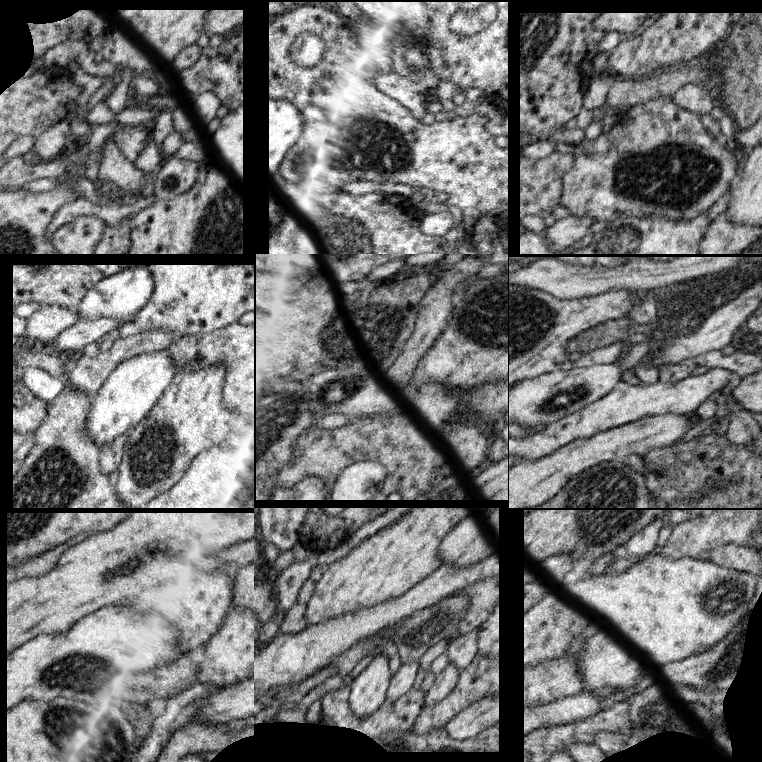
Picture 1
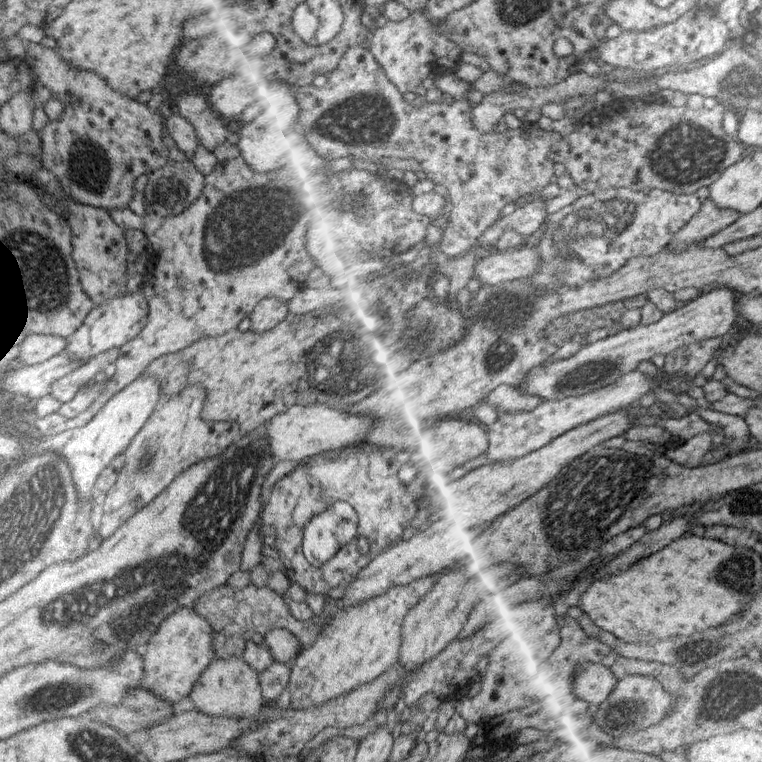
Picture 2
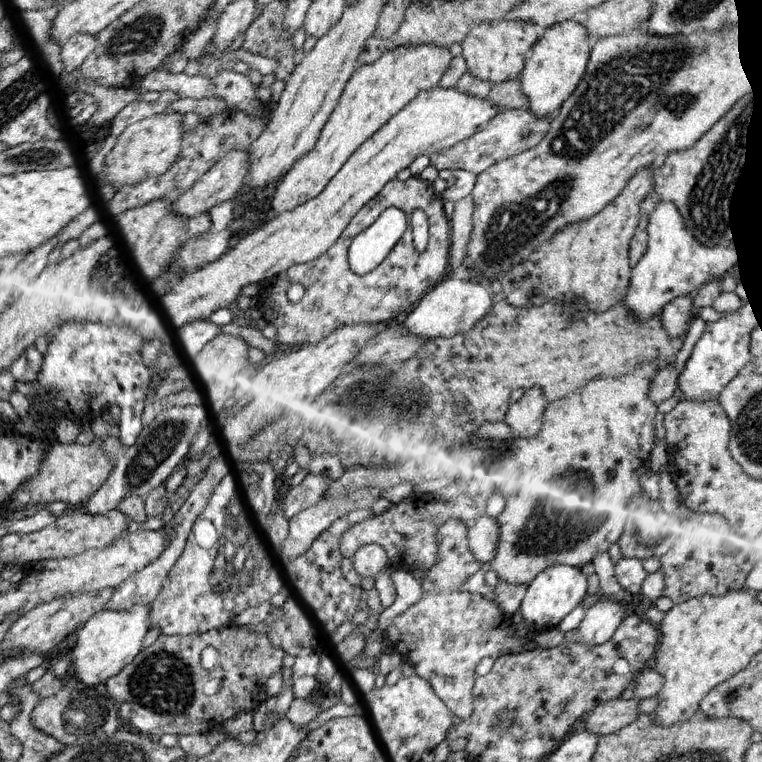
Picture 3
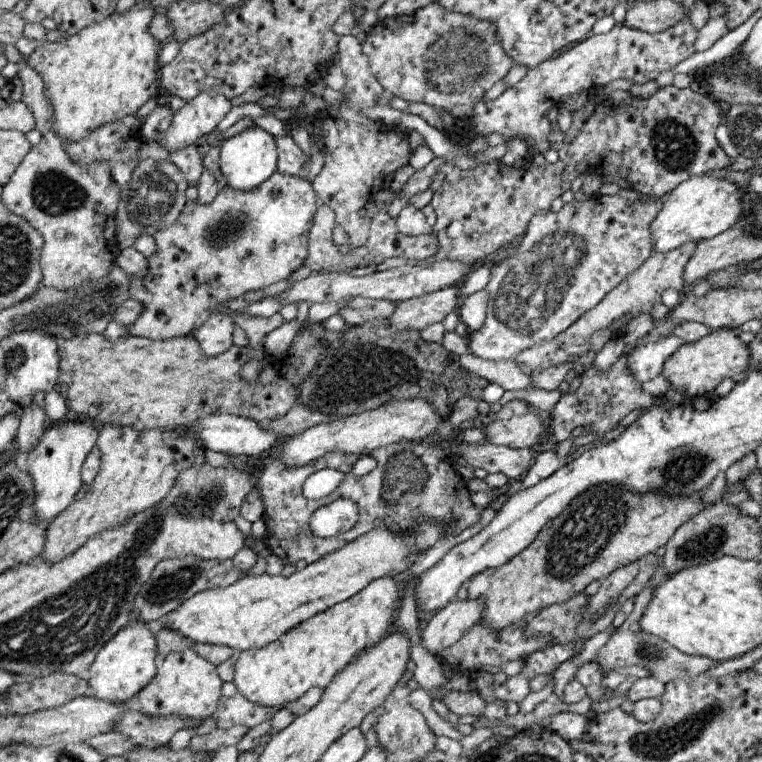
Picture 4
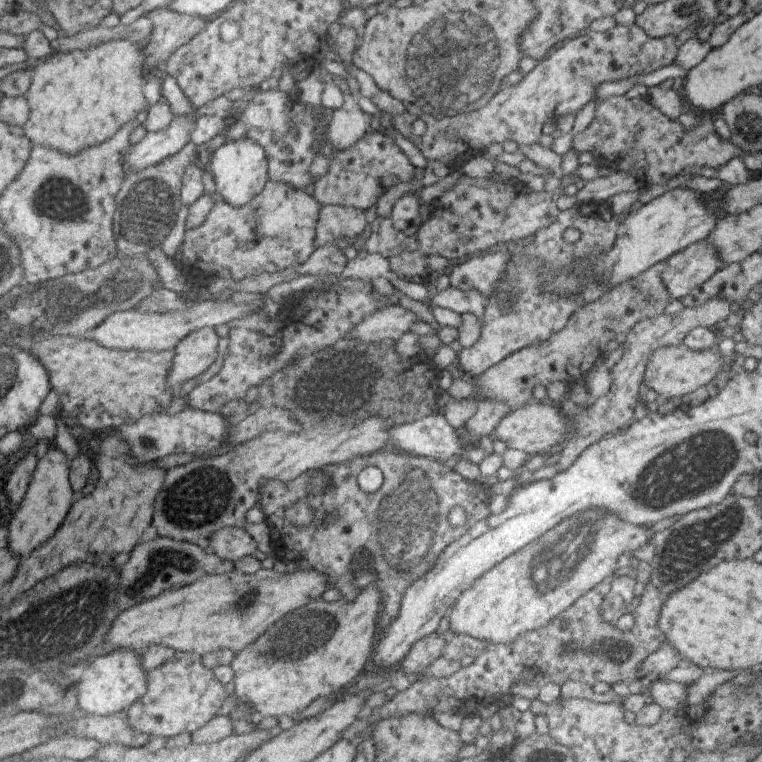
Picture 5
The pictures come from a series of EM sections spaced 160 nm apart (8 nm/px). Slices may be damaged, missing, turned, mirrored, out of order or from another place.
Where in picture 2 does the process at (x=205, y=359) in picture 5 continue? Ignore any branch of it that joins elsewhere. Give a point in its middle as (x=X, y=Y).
(x=242, y=252)

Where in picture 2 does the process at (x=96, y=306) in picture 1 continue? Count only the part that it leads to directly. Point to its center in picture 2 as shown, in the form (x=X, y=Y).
(x=113, y=325)

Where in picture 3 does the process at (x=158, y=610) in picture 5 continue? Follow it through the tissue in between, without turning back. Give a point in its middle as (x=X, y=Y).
(x=433, y=121)

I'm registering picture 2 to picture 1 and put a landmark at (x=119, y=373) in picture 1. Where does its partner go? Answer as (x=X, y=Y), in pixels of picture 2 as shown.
(x=122, y=389)

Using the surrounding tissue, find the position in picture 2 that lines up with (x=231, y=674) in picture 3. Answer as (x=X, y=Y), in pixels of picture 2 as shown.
(x=621, y=141)

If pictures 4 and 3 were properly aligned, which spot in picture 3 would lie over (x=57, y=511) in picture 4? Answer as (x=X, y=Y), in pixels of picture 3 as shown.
(x=665, y=192)

